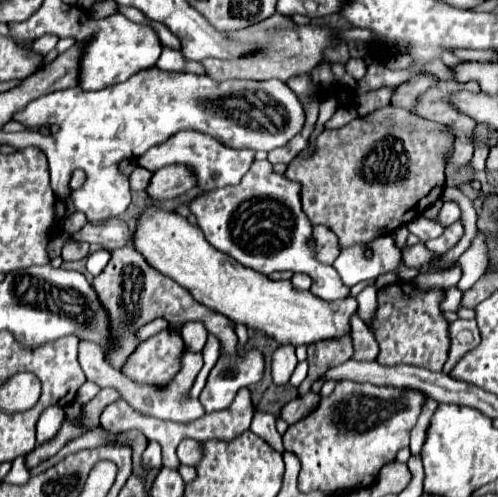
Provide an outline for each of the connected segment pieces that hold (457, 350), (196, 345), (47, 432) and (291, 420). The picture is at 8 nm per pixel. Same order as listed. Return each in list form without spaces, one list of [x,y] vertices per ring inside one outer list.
[[[455,320],[455,322],[451,322],[449,332],[451,332],[451,350],[449,350],[449,360],[445,364],[447,374],[465,356],[465,352],[477,348],[481,342],[475,320]]]
[[[187,322],[181,328],[181,338],[185,338],[185,348],[189,352],[201,352],[205,346],[205,338],[207,338],[205,326],[201,322]]]
[[[49,406],[49,408],[41,414],[41,418],[39,418],[39,422],[37,422],[37,444],[43,444],[43,442],[55,438],[57,432],[59,432],[59,428],[61,428],[61,424],[63,424],[63,420],[65,420],[63,408],[59,408],[59,406]]]
[[[307,392],[305,396],[299,396],[295,400],[291,400],[283,410],[281,410],[281,418],[287,424],[295,424],[297,420],[301,420],[303,416],[307,416],[313,408],[317,408],[319,404],[319,394]]]

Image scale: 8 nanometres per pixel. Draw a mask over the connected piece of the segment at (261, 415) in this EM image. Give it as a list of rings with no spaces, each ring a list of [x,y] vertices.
[[[255,412],[253,422],[251,422],[251,432],[255,432],[259,438],[263,438],[269,446],[273,446],[273,450],[277,452],[285,452],[283,442],[281,442],[281,434],[275,428],[275,418],[267,412]]]

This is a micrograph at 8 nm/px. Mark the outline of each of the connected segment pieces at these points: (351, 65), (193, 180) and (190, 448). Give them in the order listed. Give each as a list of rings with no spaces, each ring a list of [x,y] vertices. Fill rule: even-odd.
[[[349,58],[349,62],[345,64],[345,70],[347,70],[347,74],[353,76],[355,80],[361,80],[361,78],[365,76],[365,72],[367,72],[365,62],[363,62],[361,58]]]
[[[173,164],[157,170],[151,178],[151,188],[147,192],[153,200],[171,200],[197,186],[197,176],[183,164]]]
[[[189,438],[189,440],[183,440],[183,442],[177,446],[177,458],[179,458],[181,464],[193,466],[197,460],[201,460],[199,456],[201,456],[201,446],[199,446],[197,440],[191,440],[191,438]]]

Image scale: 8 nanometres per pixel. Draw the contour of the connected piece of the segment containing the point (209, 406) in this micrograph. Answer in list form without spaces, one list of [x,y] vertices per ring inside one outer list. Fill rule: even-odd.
[[[245,350],[243,354],[219,356],[211,370],[207,384],[199,396],[205,412],[225,410],[241,388],[249,388],[263,378],[265,358],[259,350]]]

